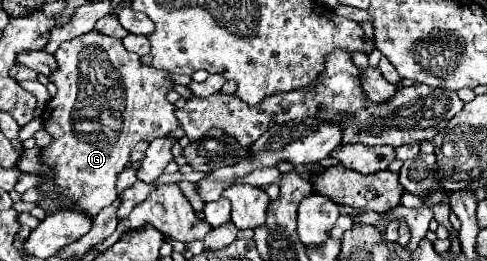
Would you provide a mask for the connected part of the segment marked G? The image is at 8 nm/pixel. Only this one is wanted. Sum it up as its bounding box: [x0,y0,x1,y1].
[39,30,181,216]

